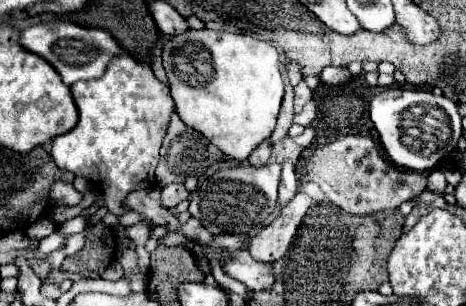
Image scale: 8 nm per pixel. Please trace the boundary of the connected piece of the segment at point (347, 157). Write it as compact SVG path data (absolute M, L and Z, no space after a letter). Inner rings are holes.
M341 136L335 142L317 148L307 164L307 178L319 184L335 206L355 216L397 210L403 202L417 198L427 188L425 174L399 170L393 162L381 158L379 146L369 136Z

